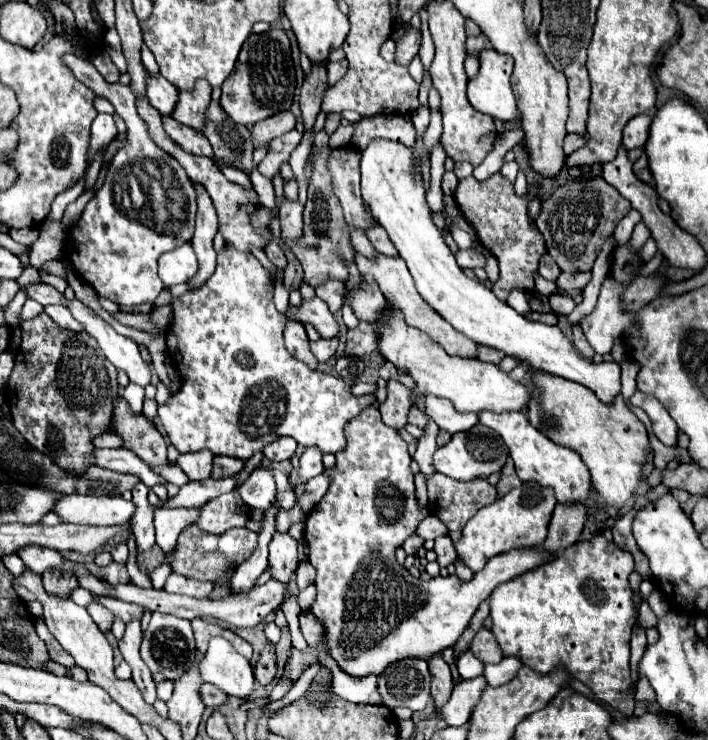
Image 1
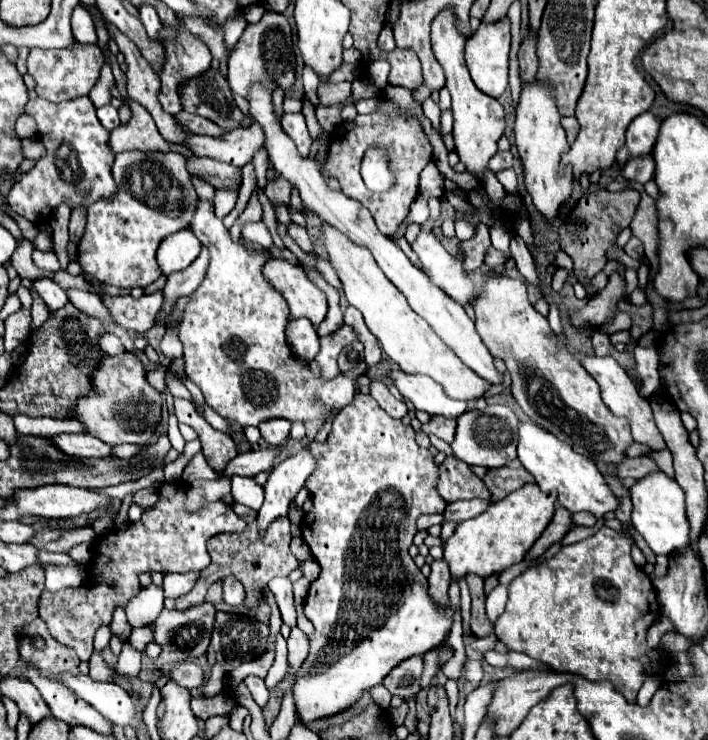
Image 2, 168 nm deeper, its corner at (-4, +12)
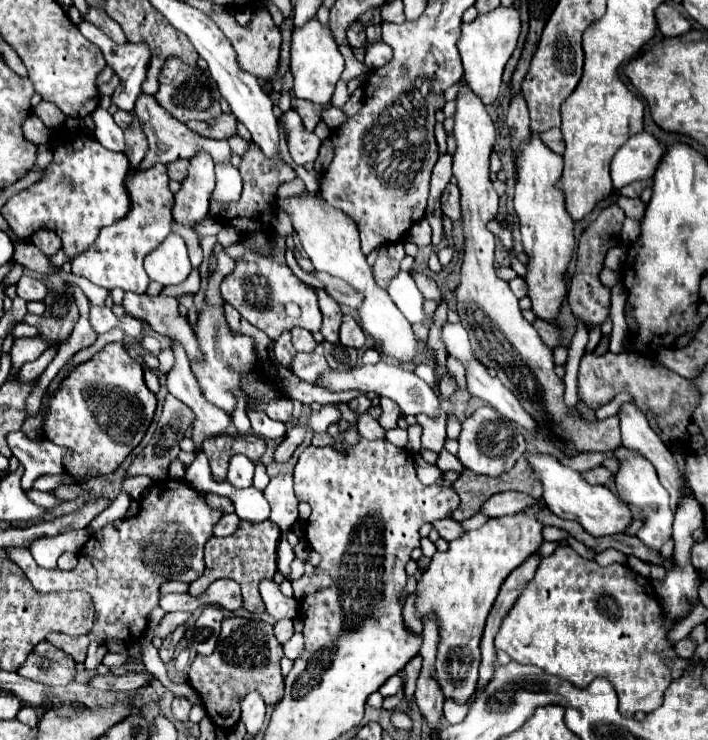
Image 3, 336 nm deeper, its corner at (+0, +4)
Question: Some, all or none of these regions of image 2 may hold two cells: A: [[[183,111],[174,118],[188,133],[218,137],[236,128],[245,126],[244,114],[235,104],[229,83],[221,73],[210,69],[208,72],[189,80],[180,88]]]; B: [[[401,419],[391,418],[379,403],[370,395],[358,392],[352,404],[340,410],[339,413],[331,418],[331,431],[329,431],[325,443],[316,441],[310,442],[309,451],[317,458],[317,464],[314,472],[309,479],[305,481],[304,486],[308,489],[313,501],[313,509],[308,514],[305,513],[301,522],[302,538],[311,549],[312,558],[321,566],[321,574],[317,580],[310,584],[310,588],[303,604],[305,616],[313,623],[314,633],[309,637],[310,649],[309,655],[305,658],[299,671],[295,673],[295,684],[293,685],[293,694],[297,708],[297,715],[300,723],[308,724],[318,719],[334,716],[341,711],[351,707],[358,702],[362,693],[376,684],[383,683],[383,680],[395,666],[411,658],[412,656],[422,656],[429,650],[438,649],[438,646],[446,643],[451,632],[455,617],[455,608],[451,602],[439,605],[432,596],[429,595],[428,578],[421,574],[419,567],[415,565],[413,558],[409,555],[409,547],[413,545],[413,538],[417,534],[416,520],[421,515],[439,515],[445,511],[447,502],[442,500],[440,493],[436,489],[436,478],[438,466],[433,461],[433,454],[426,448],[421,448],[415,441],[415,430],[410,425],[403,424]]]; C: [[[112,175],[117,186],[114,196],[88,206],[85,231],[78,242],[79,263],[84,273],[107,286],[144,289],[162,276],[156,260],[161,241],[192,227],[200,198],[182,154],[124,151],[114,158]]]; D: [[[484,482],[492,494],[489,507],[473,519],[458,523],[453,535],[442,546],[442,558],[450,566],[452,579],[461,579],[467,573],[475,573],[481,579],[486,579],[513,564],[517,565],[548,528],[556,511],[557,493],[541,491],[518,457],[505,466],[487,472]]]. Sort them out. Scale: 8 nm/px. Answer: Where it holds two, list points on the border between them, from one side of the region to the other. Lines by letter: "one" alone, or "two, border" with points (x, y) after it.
A: two, border (183, 111), (197, 113), (210, 119), (224, 132)
B: one
C: one
D: two, border (533, 483), (527, 482), (510, 491), (504, 497), (492, 500)

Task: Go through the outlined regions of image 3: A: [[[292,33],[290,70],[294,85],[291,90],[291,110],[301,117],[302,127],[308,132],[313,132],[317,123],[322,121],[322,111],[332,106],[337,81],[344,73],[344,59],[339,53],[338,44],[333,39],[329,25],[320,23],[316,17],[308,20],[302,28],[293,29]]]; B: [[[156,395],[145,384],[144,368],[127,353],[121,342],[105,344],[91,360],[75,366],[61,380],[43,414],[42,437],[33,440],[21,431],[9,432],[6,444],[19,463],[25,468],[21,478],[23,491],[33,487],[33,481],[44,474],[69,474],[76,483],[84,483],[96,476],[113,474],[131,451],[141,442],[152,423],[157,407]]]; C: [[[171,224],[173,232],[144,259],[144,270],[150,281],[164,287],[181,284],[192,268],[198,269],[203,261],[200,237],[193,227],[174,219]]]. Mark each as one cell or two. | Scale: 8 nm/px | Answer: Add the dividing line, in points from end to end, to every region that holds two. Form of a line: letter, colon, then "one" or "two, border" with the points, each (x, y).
A: two, border (293, 96), (316, 104), (326, 105), (329, 102), (331, 103)
B: two, border (42, 437), (64, 447), (69, 452), (62, 460), (66, 472)
C: two, border (173, 232), (175, 231), (185, 242), (188, 260), (192, 267)

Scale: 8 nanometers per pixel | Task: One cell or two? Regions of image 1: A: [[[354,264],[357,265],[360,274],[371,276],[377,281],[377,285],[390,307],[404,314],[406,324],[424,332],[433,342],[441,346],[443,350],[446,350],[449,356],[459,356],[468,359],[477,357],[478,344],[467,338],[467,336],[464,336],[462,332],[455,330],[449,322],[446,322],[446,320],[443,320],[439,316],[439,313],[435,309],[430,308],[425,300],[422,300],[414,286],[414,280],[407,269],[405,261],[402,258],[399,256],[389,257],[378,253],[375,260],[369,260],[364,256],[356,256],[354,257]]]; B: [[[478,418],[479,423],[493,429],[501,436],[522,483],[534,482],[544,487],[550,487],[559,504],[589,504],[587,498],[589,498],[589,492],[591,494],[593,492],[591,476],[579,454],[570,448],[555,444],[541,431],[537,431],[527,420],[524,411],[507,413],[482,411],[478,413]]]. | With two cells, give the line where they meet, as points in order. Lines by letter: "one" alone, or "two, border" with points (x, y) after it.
A: one
B: one

